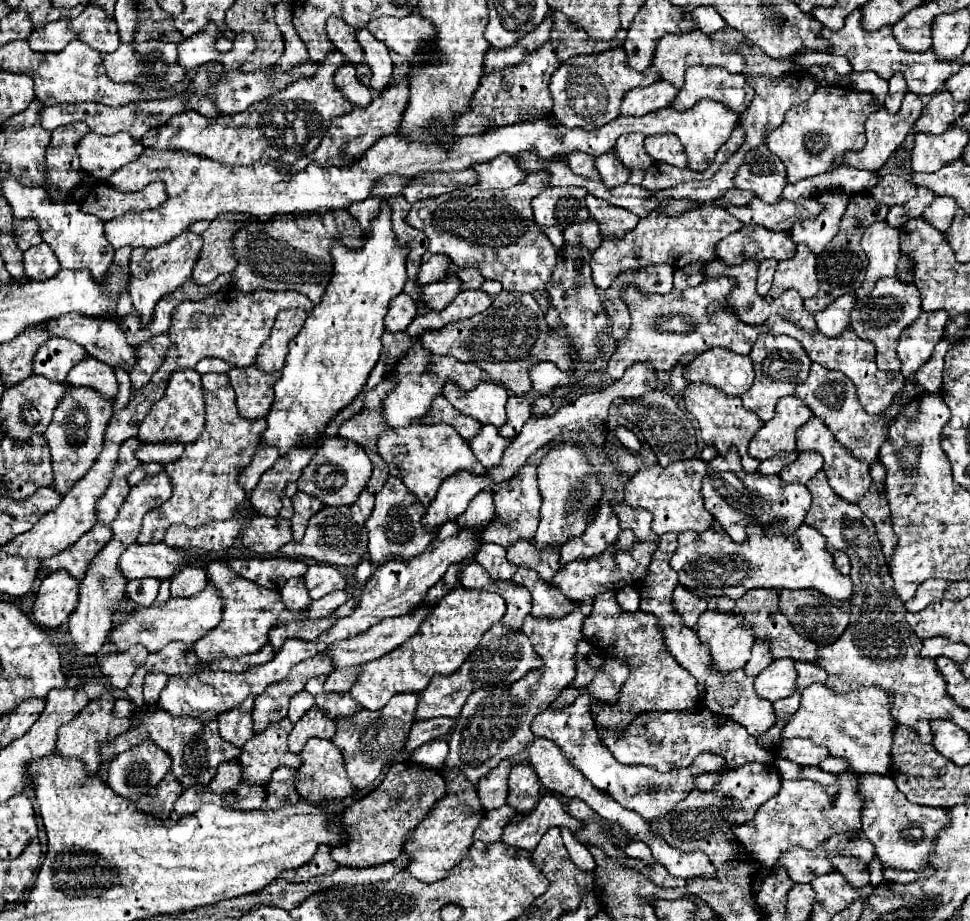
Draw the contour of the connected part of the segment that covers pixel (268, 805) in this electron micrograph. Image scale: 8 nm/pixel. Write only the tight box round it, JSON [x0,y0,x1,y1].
[263,767,297,809]

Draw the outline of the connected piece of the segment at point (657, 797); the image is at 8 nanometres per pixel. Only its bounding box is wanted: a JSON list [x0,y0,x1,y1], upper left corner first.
[531,693,723,821]

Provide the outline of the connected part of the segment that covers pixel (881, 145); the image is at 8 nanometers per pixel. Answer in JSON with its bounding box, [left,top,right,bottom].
[835,93,923,171]

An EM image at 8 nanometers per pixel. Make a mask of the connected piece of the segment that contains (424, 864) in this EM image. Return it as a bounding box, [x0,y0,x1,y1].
[403,769,485,881]

